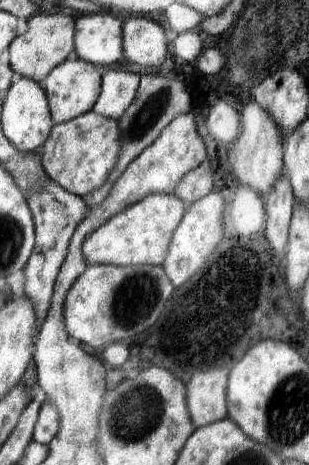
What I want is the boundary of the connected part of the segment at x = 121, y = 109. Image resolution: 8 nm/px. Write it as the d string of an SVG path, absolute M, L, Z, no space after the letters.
M103 64L97 66L102 66L102 92L94 112L118 122L136 96L140 76L126 70L108 70Z

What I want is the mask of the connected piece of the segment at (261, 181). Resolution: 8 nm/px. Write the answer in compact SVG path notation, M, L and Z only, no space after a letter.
M256 101L248 102L240 114L241 133L230 148L230 164L240 180L239 184L251 186L264 196L283 170L283 144L281 128Z

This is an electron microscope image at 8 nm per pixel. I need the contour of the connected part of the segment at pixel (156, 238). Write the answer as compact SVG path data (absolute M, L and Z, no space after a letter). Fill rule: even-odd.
M152 193L135 202L120 214L109 218L82 245L82 252L90 264L162 266L178 223L187 211L182 199L174 193Z

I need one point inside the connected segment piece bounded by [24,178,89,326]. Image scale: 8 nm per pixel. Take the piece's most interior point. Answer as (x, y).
(57, 212)

